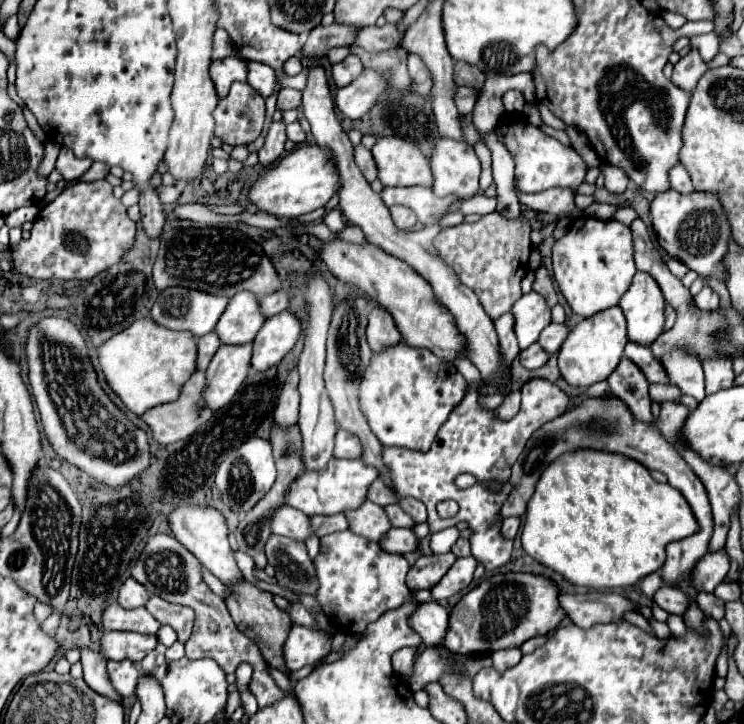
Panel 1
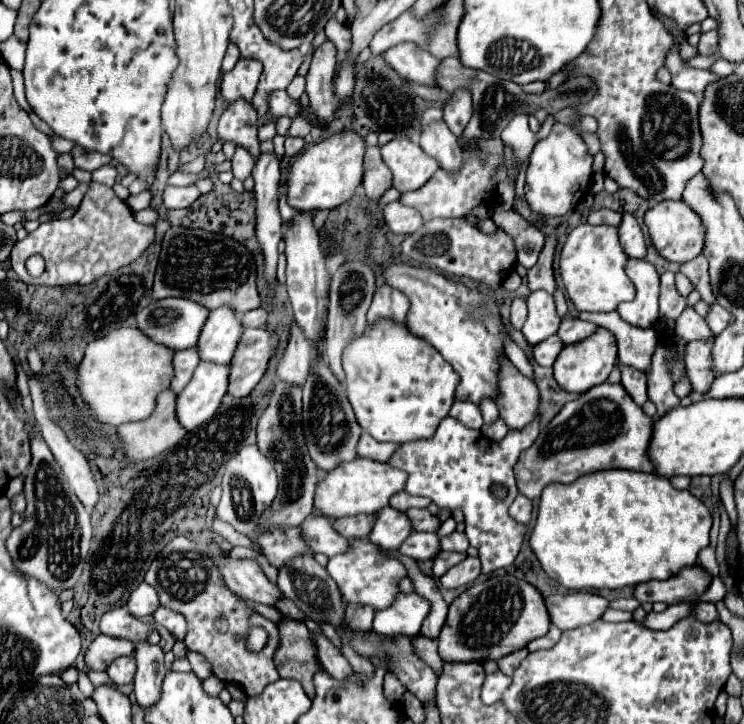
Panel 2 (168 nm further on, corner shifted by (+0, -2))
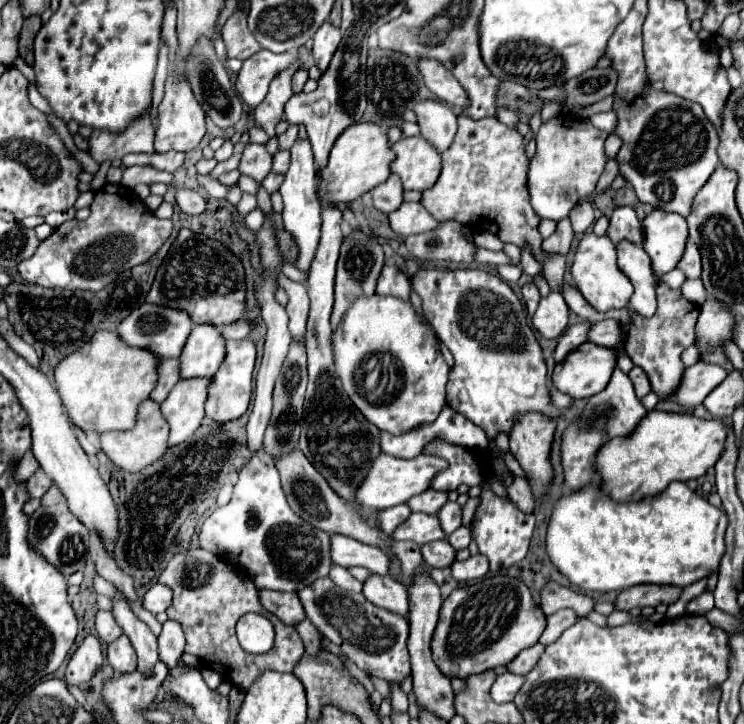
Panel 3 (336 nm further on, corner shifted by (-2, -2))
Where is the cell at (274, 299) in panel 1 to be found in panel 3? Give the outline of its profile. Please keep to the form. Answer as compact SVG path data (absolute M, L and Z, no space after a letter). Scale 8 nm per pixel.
M243 318L221 328L221 336L225 340L243 340L243 338L247 338L249 332L251 332L251 322L247 322Z

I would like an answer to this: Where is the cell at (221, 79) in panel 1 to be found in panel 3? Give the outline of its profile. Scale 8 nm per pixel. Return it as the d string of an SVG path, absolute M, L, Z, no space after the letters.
M259 50L251 58L247 58L237 78L237 90L243 100L255 108L267 96L271 80L283 70L291 68L295 60L297 56L291 52L273 54L267 50Z

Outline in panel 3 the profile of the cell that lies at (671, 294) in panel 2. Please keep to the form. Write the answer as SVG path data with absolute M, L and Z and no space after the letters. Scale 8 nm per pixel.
M675 268L675 270L671 270L669 274L661 276L659 280L663 280L665 284L669 284L671 288L681 288L681 286L683 286L683 282L685 282L685 274L683 274L679 268Z

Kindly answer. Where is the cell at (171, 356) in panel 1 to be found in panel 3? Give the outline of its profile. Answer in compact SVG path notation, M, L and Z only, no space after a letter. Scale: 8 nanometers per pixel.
M95 332L89 342L55 366L55 386L71 424L85 432L91 430L99 434L109 430L131 430L135 426L139 402L147 400L155 388L157 364L159 360L155 360L151 352L127 348L115 332Z

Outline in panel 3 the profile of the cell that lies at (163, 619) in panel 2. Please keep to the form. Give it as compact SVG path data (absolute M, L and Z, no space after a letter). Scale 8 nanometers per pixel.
M167 620L163 624L163 630L161 630L157 642L159 642L159 660L165 662L169 668L175 668L179 664L179 658L185 648L183 630L179 628L179 622Z

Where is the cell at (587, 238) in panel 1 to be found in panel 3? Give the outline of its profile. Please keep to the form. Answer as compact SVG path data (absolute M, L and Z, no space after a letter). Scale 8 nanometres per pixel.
M593 232L585 234L577 248L571 272L573 272L575 284L581 290L581 294L585 296L585 300L599 312L627 308L633 288L631 288L631 282L627 280L627 276L623 276L623 272L619 272L619 268L615 264L615 244L611 240L607 240L607 236L595 236Z

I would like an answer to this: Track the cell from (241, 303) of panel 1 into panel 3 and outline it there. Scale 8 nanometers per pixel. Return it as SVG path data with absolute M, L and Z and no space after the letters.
M211 324L193 326L179 356L181 378L211 378L225 356L225 340Z

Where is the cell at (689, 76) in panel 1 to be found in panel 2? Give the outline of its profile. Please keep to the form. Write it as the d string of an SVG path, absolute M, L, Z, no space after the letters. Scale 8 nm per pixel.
M711 30L711 32L701 34L701 40L699 40L697 50L699 50L701 56L713 56L717 52L717 32Z

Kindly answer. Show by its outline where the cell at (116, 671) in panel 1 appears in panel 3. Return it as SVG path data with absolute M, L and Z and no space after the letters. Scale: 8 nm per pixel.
M125 634L107 646L107 660L115 672L133 672L137 668L135 648Z

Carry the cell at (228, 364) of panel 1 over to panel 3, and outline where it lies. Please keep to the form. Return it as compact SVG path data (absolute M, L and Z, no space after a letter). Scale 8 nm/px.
M211 378L179 380L161 404L161 414L169 422L171 434L167 440L169 448L183 444L199 426L205 416L207 384Z

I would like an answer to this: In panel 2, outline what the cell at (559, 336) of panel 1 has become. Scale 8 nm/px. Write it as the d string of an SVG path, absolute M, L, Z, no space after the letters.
M563 318L561 326L557 330L557 336L561 338L563 344L573 344L573 342L579 342L579 340L591 336L595 328L597 328L597 324L591 324L591 322L579 320L579 318Z

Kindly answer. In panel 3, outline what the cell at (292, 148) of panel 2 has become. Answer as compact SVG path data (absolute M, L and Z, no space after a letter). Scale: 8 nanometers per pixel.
M285 150L285 152L277 152L277 154L273 156L273 168L271 168L271 172L275 172L275 174L285 174L287 168L289 168L289 152L287 152L287 150Z

